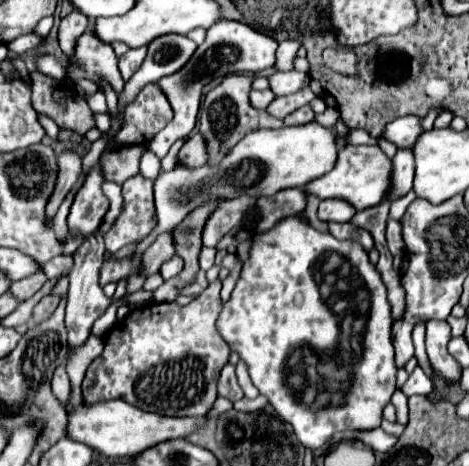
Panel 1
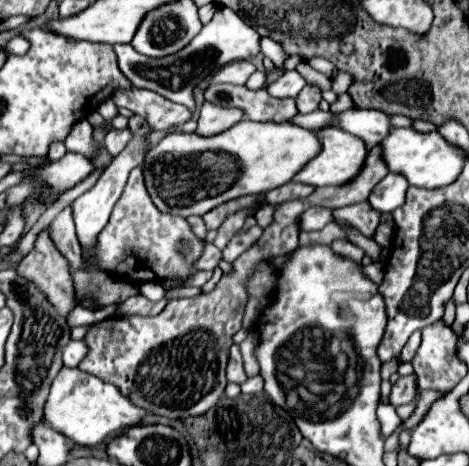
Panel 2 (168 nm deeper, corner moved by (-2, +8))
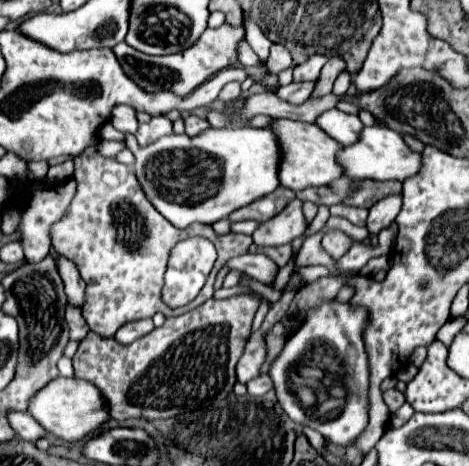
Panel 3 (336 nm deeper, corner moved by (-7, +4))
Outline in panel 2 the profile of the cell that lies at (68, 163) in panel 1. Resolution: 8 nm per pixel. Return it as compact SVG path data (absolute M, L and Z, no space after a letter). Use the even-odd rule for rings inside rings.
M49 226L39 232L33 250L21 260L21 264L17 266L17 272L29 284L35 284L39 288L39 292L43 292L43 296L47 296L47 300L51 300L51 304L57 308L57 312L61 316L67 316L67 312L75 306L75 294L73 294L73 282L71 282L71 274L69 274L69 264L63 258L63 254L55 248L55 244L51 240L51 234L49 234Z

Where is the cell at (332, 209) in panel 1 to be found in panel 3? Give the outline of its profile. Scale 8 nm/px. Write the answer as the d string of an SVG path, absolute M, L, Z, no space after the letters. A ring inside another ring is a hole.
M296 198L278 216L260 224L258 230L252 234L256 246L282 246L302 236L306 230L306 220L302 216L302 204L302 200Z

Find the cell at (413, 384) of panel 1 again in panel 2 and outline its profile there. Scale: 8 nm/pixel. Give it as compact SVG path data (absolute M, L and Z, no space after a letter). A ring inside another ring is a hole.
M409 374L409 376L403 376L399 378L395 384L393 384L393 390L391 390L391 404L393 406L399 406L399 404L409 404L417 398L419 394L419 386L415 384L415 376Z

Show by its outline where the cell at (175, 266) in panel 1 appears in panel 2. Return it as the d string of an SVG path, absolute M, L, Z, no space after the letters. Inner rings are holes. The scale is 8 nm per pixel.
M205 240L205 248L203 254L199 256L199 260L195 260L193 268L195 270L213 270L221 260L221 250L213 244L213 240Z

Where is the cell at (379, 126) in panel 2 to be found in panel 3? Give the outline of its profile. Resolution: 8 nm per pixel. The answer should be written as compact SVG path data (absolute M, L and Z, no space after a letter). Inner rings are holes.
M332 108L328 112L324 112L322 116L316 118L316 124L328 134L332 136L334 140L338 140L340 144L348 146L348 144L354 144L360 130L362 130L362 122L358 116L352 116L352 114L346 114L338 108Z

